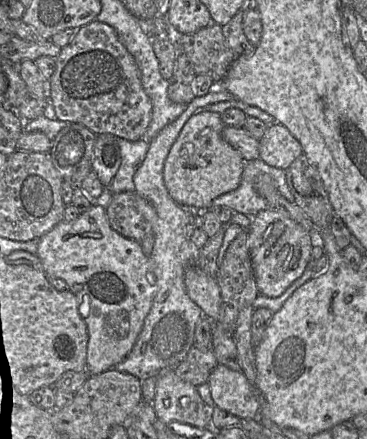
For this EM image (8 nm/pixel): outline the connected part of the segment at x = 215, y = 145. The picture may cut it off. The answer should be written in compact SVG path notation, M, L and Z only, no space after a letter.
M212 111L196 112L184 125L166 158L163 175L177 204L204 211L211 208L214 199L240 185L245 161L222 137L224 126L221 114Z

